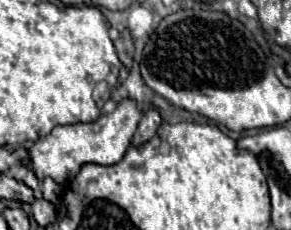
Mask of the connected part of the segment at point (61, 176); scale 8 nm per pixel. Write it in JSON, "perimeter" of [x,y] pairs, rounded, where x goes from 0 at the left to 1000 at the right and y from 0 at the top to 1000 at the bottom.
{"perimeter":[[[426,430],[395,487],[354,496],[340,522],[306,539],[237,539],[237,548],[189,548],[162,591],[134,600],[93,643],[100,739],[120,748],[134,783],[182,774],[203,809],[237,809],[285,713],[402,713],[423,670],[436,661],[450,600],[471,565],[485,487],[460,435]]]}

